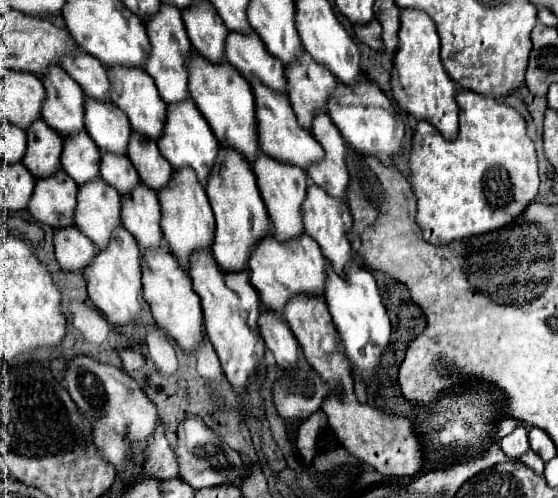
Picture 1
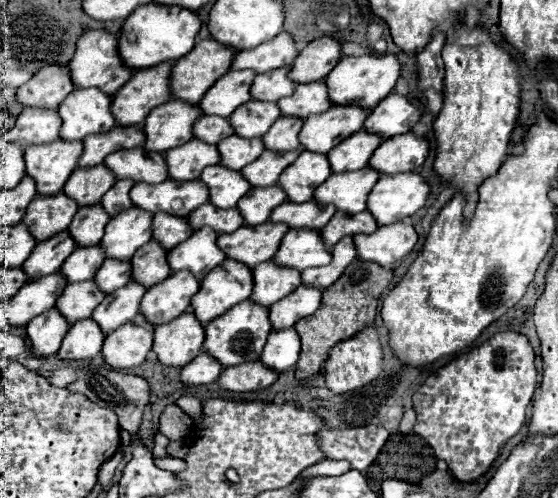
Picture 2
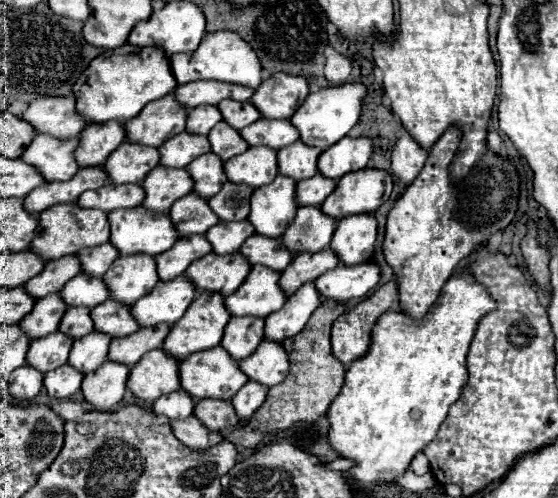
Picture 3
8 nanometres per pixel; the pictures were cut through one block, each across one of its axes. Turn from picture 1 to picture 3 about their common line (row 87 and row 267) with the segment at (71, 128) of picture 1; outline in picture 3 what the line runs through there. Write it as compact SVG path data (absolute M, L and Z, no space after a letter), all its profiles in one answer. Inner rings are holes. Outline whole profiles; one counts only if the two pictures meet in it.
M74 254L68 258L58 258L56 262L46 262L44 270L24 284L24 290L32 298L44 298L58 292L76 274L80 274L80 262Z

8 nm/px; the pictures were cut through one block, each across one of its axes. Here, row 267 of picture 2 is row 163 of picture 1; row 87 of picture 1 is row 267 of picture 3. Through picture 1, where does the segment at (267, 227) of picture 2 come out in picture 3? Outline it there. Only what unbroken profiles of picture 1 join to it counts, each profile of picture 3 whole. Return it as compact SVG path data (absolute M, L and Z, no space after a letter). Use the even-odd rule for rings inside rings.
M214 252L208 258L200 258L200 262L192 262L188 266L188 278L198 290L218 292L222 296L234 294L246 276L250 274L250 264L242 258L242 254L216 256Z

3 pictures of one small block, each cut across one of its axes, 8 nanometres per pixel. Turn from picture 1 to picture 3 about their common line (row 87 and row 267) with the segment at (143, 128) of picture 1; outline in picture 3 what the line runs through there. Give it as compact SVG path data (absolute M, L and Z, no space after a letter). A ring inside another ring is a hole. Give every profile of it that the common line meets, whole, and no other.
M144 254L120 256L104 274L104 282L112 300L132 306L158 284L156 262Z

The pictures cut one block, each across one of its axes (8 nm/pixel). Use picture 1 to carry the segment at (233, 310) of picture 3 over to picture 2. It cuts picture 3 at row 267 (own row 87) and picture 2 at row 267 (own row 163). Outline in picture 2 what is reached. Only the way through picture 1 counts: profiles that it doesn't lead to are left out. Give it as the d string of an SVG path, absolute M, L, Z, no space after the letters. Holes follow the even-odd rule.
M290 230L276 252L276 262L282 268L294 268L298 272L306 268L326 266L332 260L332 250L324 248L320 232L316 230Z

